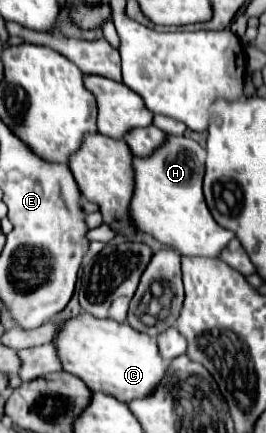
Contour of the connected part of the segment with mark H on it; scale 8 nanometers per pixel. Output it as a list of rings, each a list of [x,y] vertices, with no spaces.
[[[169,137],[165,149],[141,161],[135,157],[135,195],[133,219],[141,225],[141,233],[153,235],[157,241],[181,251],[187,257],[217,259],[235,233],[215,223],[203,197],[205,149],[187,137]]]

